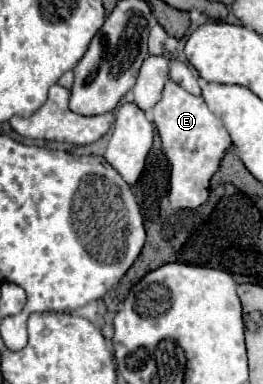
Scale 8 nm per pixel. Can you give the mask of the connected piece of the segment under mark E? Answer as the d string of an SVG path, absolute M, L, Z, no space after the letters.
M172 80L166 82L162 100L152 108L152 120L162 138L164 154L172 166L170 170L170 192L168 200L172 208L198 208L208 198L210 178L220 166L224 152L230 148L232 140L222 124L222 120L210 112L202 96L186 92Z

